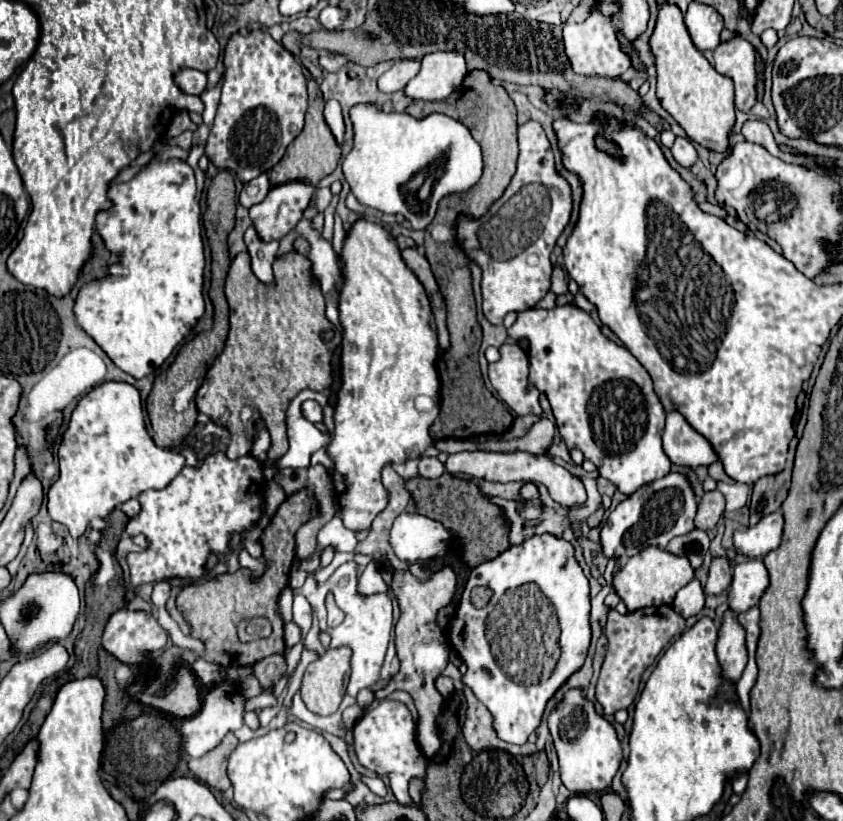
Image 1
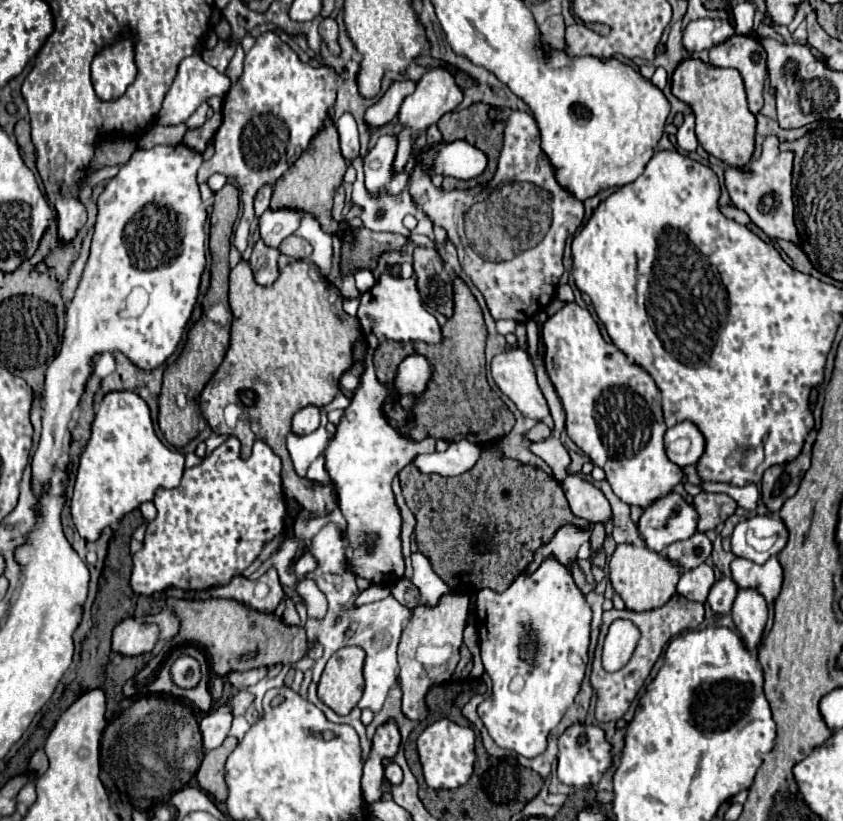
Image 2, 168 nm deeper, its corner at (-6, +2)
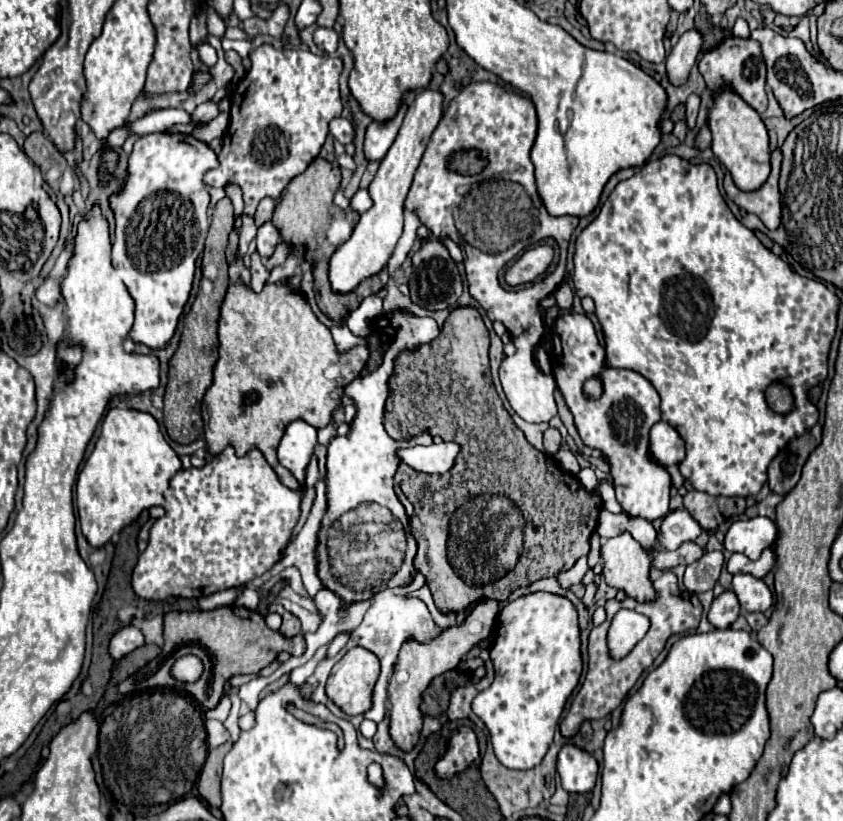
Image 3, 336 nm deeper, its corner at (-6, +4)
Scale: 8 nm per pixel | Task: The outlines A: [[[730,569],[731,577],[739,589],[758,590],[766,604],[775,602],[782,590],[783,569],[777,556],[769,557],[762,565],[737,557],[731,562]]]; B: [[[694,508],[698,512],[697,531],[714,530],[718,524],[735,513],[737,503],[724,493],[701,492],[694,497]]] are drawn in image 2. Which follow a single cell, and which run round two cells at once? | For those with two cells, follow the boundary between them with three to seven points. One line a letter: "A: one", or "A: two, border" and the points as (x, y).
A: one
B: one

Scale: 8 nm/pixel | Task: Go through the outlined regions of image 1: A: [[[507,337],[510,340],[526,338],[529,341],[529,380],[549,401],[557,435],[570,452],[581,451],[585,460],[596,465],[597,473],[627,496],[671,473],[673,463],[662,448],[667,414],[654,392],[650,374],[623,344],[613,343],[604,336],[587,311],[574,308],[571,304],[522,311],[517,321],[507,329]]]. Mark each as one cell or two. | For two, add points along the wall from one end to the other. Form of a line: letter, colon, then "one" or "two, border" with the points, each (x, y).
A: one

